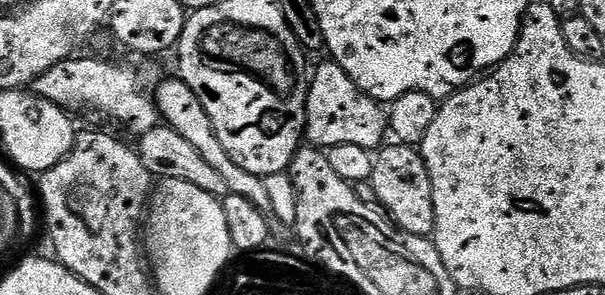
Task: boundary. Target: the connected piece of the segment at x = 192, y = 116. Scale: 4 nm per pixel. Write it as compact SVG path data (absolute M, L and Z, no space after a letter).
M173 77L173 79L166 80L160 88L155 88L154 98L156 106L160 108L163 122L178 133L182 133L182 137L186 137L186 141L190 141L190 145L194 145L194 149L198 149L198 154L205 158L222 176L222 181L226 181L231 194L246 197L248 201L258 205L260 211L271 212L270 193L266 189L264 179L254 173L246 173L246 169L242 169L242 165L238 165L238 161L234 161L230 157L230 153L226 153L226 149L222 149L222 141L218 141L218 137L214 133L214 125L210 121L206 109L200 104L195 93L184 84L183 79Z

